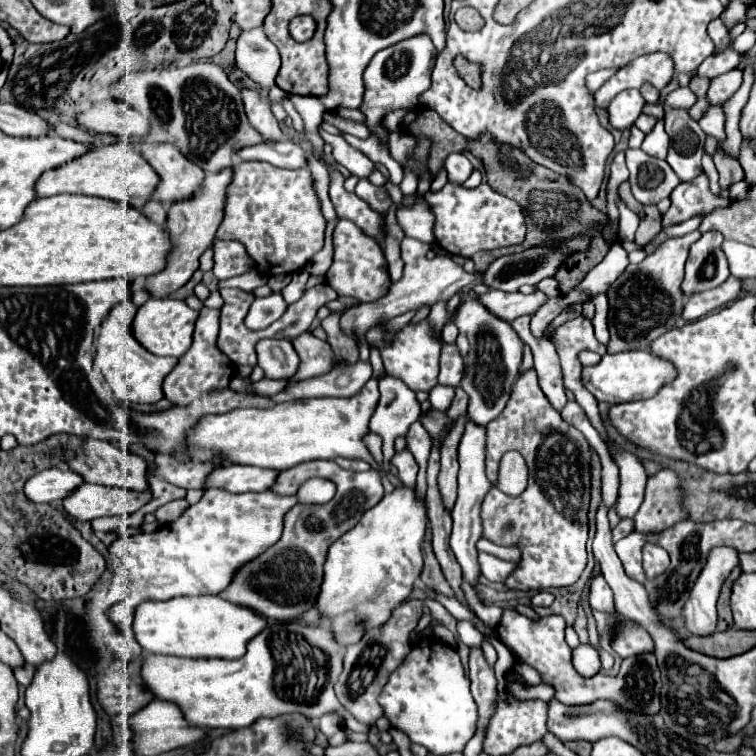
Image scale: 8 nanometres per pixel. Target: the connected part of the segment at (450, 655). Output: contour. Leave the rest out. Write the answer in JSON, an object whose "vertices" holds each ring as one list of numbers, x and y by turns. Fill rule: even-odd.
{"vertices":[[420,637,402,665,390,675,380,695,384,717,392,727,404,731,412,743,424,745,434,755,462,751,476,731,476,703,454,647,436,637]]}

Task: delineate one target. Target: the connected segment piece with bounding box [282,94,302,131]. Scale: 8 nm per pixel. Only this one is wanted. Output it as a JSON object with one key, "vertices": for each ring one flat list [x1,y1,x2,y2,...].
{"vertices":[[286,94,282,101,282,106,287,112,288,116,293,120,294,129,298,129,298,131,302,131,302,117,296,111,294,105,291,102,290,94]]}

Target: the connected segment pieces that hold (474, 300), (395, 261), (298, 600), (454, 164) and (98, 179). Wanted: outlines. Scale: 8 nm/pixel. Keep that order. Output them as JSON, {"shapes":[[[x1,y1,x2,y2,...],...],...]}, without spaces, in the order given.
{"shapes":[[[472,289,462,295,462,305,454,313,454,325,460,331,456,339,456,347,460,349,460,355,464,359,462,387,470,397,468,417,474,423,488,425,492,419,496,419,502,413,510,397,512,383,522,363,524,343,520,341,518,333,512,329,508,321,498,319,496,315,486,311,482,303,478,303,478,295]],[[393,202,385,217,388,233,384,244,384,255,388,263,388,273,392,283,397,282,402,277,404,266,400,255,400,243,405,234,397,223,396,211,397,206]],[[320,460,300,463,281,471,278,473,278,483,274,483,274,487,270,487,270,489,276,491,278,495,294,495,306,479,318,477,318,475,312,475,311,472,310,475,307,475,309,466,310,468,313,466,313,472,318,471,318,474,326,474,319,476,330,479,336,485,334,499,324,505,292,507,284,515,282,539,276,545,272,545,268,551,264,551,260,557,246,563,236,573,230,587,226,587,220,593,222,599,226,599,234,605,244,605,244,607,268,617,268,619,278,619,278,621,296,619,298,615,308,611,316,601,318,585,322,581,322,565,326,561,328,547,340,535,344,535,348,529,352,529,360,521,364,511,372,509,384,497,380,475,374,469,364,471,364,473,356,473,356,471,346,471,346,469,338,467,334,461]],[[452,153,444,159,444,167,448,171,448,179,454,183,464,183,472,171,472,163,464,153]],[[128,143,104,145,100,149,92,149,84,153,78,159,72,159,70,163,44,171,34,185,36,197,50,197,50,195,60,195,60,193,82,193,82,195,128,203,140,211,144,203,148,201,148,197,152,195,154,187,158,185,158,175,140,153,130,153,126,147,130,145]]]}

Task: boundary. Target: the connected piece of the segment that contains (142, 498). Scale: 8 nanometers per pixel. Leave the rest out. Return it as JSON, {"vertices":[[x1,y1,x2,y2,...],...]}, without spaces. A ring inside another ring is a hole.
{"vertices":[[82,483,74,489,62,503,64,511,76,521,92,521,106,515,128,515,138,511,150,501,150,491,138,493,116,487,102,487,92,483]]}

